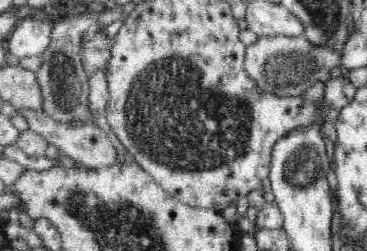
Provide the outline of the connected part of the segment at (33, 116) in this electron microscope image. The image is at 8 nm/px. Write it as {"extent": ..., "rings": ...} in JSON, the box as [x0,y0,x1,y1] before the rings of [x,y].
{"extent":[17,109,117,170],"rings":[[[18,109],[17,111],[28,120],[29,129],[42,134],[47,142],[54,144],[62,151],[62,154],[80,162],[82,167],[97,170],[98,168],[111,168],[117,165],[116,140],[110,133],[106,133],[96,124],[88,121],[88,123],[76,127],[74,124],[58,123],[52,117],[47,117],[44,111],[32,111],[31,109]]]}

